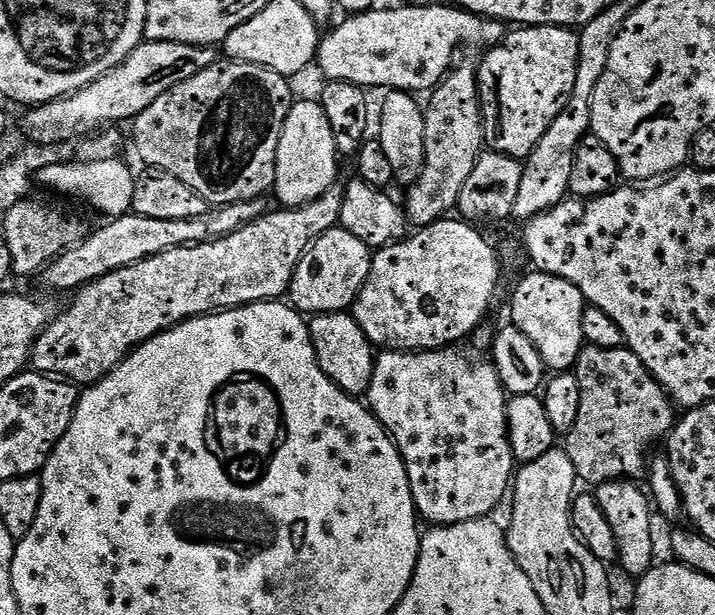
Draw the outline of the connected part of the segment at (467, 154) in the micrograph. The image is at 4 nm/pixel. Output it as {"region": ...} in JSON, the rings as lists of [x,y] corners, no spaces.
{"region":[[[460,64],[449,71],[448,75],[440,81],[437,88],[433,88],[426,100],[424,108],[424,169],[420,177],[407,189],[408,204],[406,215],[417,229],[427,228],[436,220],[445,219],[448,212],[460,203],[462,186],[466,178],[470,178],[474,170],[474,162],[478,162],[480,153],[485,147],[484,142],[484,116],[480,113],[480,91],[476,85],[477,65]]]}

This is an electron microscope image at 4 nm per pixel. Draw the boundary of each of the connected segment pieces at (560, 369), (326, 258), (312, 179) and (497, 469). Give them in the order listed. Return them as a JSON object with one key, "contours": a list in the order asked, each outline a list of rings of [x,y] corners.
{"contours":[[[[535,270],[529,273],[529,276],[521,278],[520,285],[512,292],[510,322],[522,330],[522,334],[526,334],[534,346],[538,346],[538,354],[542,354],[545,369],[556,374],[567,373],[575,369],[576,359],[586,346],[582,334],[582,314],[586,307],[584,295],[578,286],[566,282],[566,278]]],[[[342,227],[331,228],[319,236],[302,254],[294,270],[290,303],[301,314],[347,312],[355,304],[366,278],[372,272],[373,249],[367,248]]],[[[297,99],[278,142],[274,196],[286,208],[301,208],[303,204],[322,198],[322,194],[337,183],[336,160],[338,153],[334,146],[334,134],[330,131],[330,121],[326,119],[326,110],[322,110],[315,99]]],[[[449,346],[418,352],[381,351],[366,393],[367,407],[388,431],[404,459],[416,511],[432,526],[491,517],[503,500],[505,503],[514,480],[514,457],[508,437],[510,397],[491,362],[476,354],[467,356],[460,350]]]]}

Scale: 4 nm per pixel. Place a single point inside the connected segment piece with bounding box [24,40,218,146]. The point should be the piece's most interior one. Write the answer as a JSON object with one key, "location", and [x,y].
{"location":[153,67]}

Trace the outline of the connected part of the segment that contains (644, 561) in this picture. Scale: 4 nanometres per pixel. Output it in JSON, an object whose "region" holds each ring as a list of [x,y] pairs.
{"region":[[[611,480],[605,484],[597,484],[594,488],[598,506],[602,514],[606,514],[610,530],[614,530],[616,560],[633,578],[645,576],[654,567],[654,561],[657,559],[655,558],[656,540],[652,537],[654,504],[649,493],[643,487],[640,489],[640,486],[639,483],[631,480]]]}

